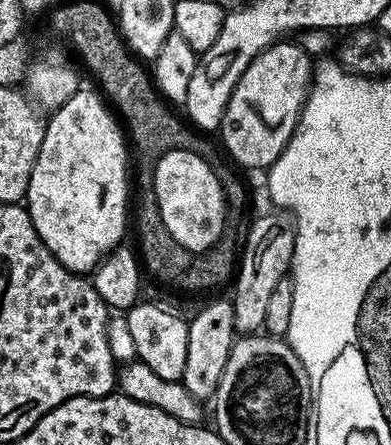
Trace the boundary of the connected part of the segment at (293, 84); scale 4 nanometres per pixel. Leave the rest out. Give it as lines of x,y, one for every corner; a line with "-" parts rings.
281,40
273,46
267,46
250,63
246,72
242,72
238,84
234,84
234,92
230,92
218,138
221,138
222,146
224,141
223,149
237,167
267,171
276,163
296,130
312,85
314,62
299,44
288,41
292,40

